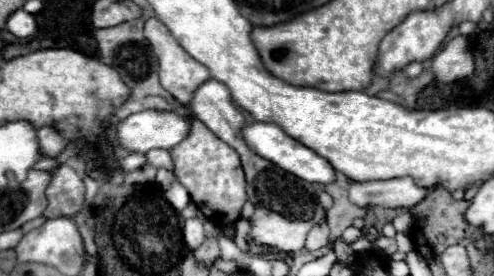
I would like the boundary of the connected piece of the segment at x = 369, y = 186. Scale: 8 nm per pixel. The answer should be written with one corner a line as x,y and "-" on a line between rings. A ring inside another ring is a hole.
411,177
351,183
349,199
357,207
381,207
381,209
411,209
421,203
425,189
415,185

